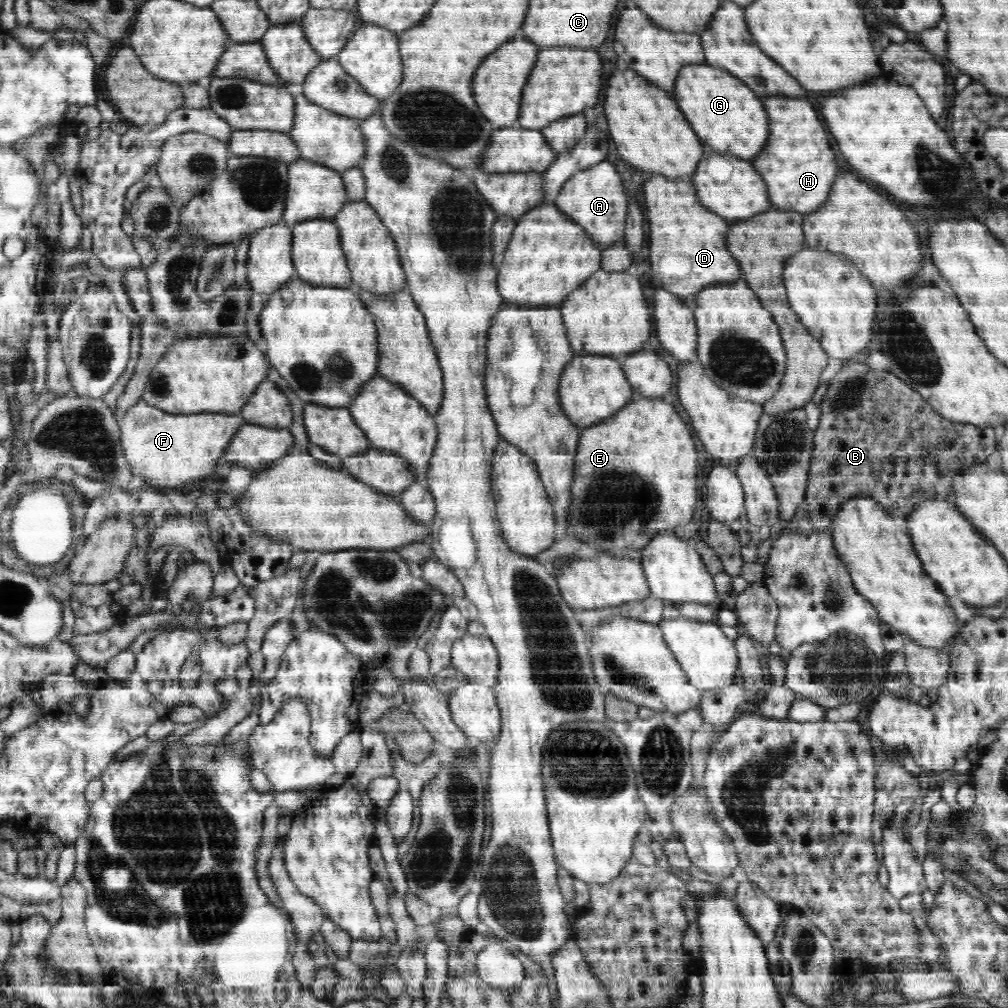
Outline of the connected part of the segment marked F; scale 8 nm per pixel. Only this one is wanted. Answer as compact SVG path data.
M140 399L125 412L125 416L119 421L120 440L124 456L131 466L131 474L141 476L148 487L169 490L169 486L178 486L198 478L211 476L224 450L231 443L231 439L245 423L241 413L167 413Z

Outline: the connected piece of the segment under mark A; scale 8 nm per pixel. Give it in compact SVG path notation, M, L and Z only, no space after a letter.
M603 160L569 177L557 194L554 204L560 211L571 216L572 220L576 220L577 224L583 226L592 240L596 241L601 249L606 250L622 242L625 236L629 199L614 164Z

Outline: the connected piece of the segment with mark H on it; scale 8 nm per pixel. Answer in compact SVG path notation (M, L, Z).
M768 96L768 120L772 126L772 148L764 156L751 159L752 165L772 188L772 208L794 211L803 215L816 212L828 200L830 188L838 176L838 164L818 110L806 100L788 100Z

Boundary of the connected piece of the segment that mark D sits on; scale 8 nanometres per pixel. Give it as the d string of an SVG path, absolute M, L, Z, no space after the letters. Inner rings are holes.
M654 174L644 184L640 191L644 192L644 206L650 223L650 265L656 276L662 280L662 289L680 296L690 302L694 296L700 294L709 286L724 286L736 283L743 276L740 264L735 260L728 248L728 232L732 222L710 211L700 203L696 196L695 185L688 179L668 179L665 176Z

